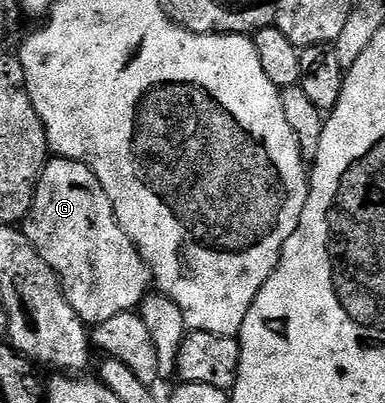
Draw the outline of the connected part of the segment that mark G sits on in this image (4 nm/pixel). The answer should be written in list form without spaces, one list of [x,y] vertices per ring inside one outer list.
[[[52,158],[39,175],[33,205],[21,229],[37,249],[37,253],[55,271],[65,297],[88,325],[98,325],[117,317],[117,313],[135,311],[152,290],[151,270],[139,256],[133,241],[121,229],[113,205],[101,187],[101,181],[84,163],[72,159]]]

